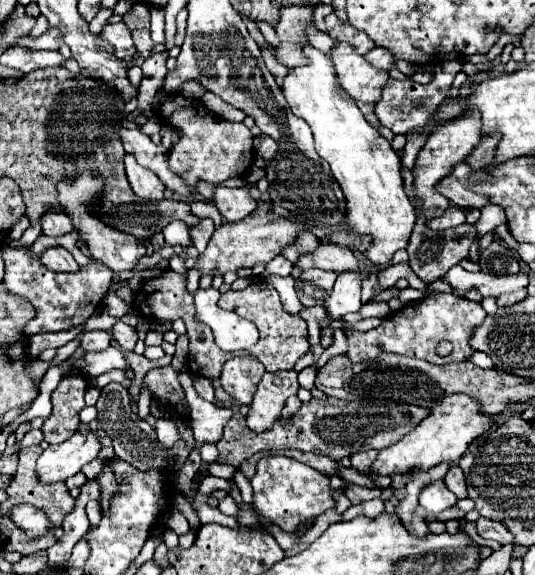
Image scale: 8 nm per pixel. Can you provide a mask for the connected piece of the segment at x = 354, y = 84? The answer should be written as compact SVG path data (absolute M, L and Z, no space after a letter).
M349 44L333 46L331 60L337 68L337 76L343 90L351 98L359 102L379 102L389 72L373 68L369 62L365 62L363 56L355 54Z

